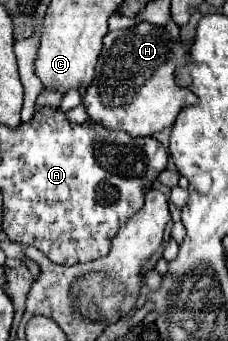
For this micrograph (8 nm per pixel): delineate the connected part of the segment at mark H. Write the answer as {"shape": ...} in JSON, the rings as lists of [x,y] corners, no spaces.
{"shape":[[[140,22],[128,30],[108,32],[94,84],[84,96],[88,116],[108,130],[124,130],[130,136],[152,136],[172,126],[186,106],[196,104],[196,96],[174,82],[174,70],[182,60],[188,60],[188,50],[182,42],[168,38],[162,26]]]}

